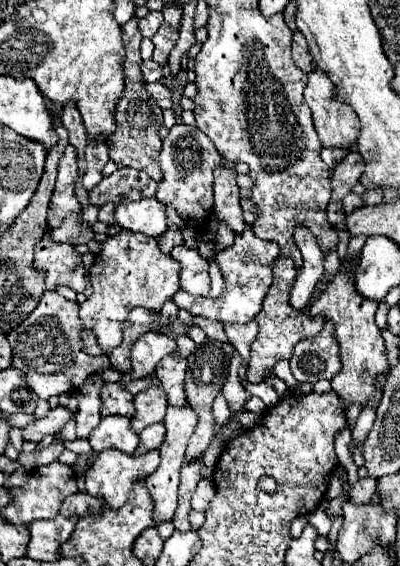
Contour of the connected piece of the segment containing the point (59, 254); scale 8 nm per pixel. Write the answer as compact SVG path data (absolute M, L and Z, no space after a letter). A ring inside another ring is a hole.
M46 226L42 240L34 248L34 266L46 270L46 288L56 290L58 286L70 286L76 292L84 292L84 268L78 268L82 254L76 252L76 246L70 242L56 242L50 232L52 228Z

